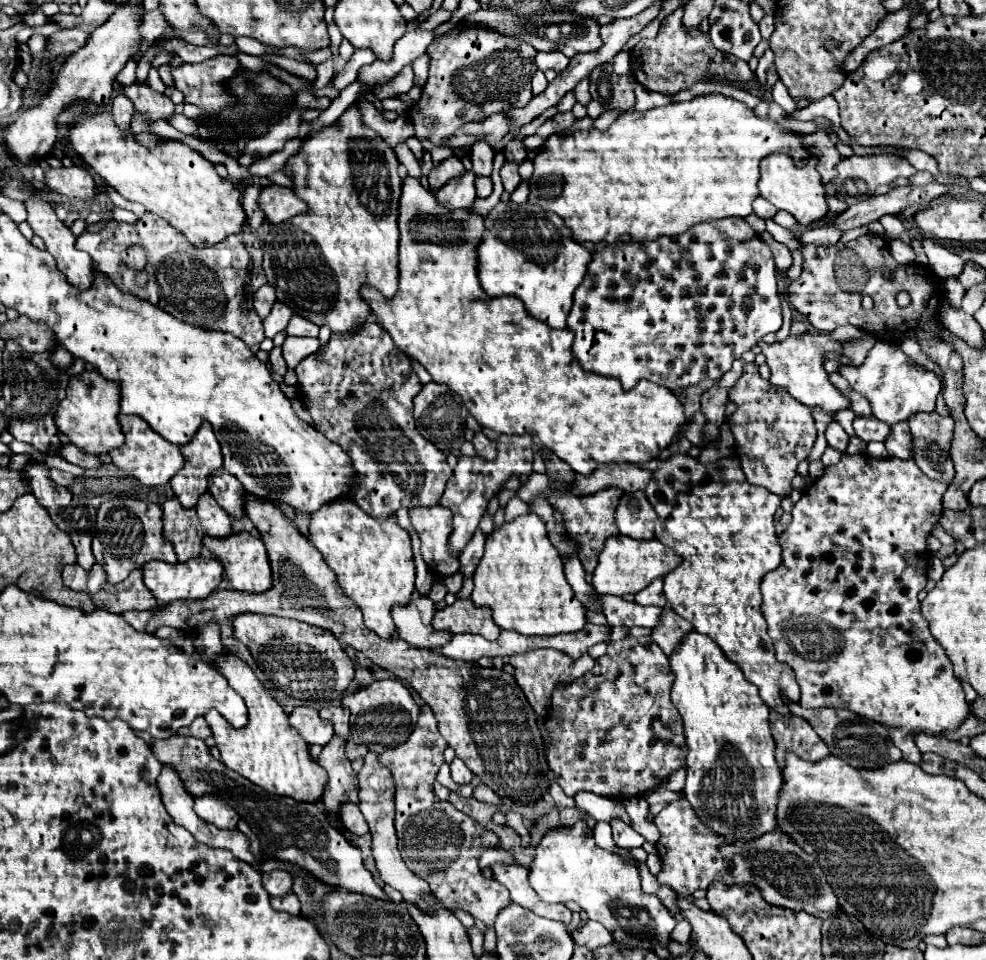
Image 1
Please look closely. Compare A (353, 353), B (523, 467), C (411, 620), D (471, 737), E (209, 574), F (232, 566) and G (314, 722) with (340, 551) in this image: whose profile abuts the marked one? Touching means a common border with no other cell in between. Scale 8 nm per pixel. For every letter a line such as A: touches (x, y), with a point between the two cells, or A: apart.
A: touches (367, 513)
B: apart
C: touches (391, 611)
D: touches (346, 594)
E: apart
F: apart
G: apart

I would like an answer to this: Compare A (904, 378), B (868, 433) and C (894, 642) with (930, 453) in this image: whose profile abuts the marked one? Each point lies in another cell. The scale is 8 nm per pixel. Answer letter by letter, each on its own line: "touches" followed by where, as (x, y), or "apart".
A: touches (918, 412)
B: apart
C: touches (926, 474)

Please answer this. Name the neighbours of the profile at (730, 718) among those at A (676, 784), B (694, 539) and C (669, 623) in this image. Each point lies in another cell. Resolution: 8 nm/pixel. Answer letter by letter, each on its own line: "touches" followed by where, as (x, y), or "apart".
A: touches (685, 778)
B: touches (736, 665)
C: touches (680, 642)

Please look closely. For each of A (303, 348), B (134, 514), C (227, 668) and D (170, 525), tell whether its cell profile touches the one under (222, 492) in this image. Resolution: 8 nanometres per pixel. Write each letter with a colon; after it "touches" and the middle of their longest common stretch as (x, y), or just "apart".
A: apart
B: apart
C: apart
D: touches (226, 512)

